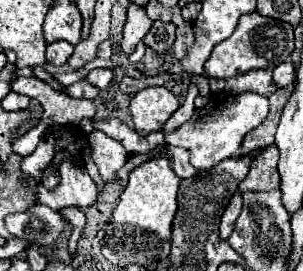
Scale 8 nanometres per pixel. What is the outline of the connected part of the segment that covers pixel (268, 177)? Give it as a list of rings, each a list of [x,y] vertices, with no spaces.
[[[272,144],[264,148],[264,152],[258,154],[258,158],[254,158],[248,176],[240,182],[240,192],[276,190],[280,186],[280,174],[278,174],[276,164],[278,164],[278,148]]]

